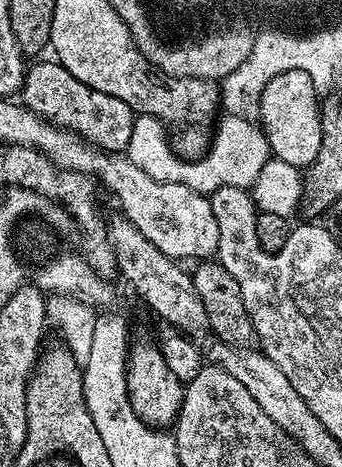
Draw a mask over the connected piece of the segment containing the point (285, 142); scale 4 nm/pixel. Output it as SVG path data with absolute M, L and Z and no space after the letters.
M287 70L267 83L260 98L258 121L275 158L301 169L313 163L321 149L322 105L318 98L320 93L305 70Z

